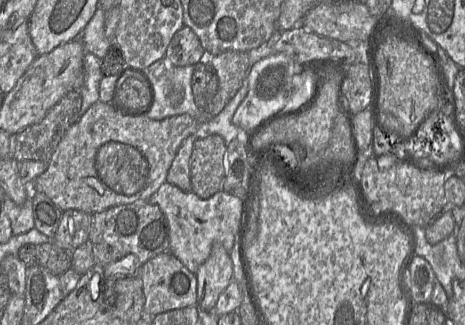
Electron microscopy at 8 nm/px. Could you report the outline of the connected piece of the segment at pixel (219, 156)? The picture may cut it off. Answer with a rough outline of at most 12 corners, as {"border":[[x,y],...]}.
{"border":[[198,137],[191,188],[202,199],[223,190],[226,142]]}

